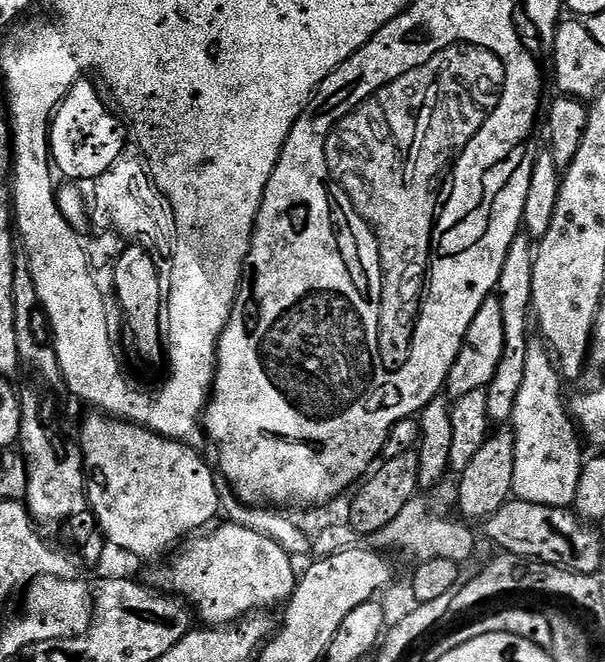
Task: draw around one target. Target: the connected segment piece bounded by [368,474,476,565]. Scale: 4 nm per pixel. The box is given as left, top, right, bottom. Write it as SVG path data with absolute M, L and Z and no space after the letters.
M454 474L444 476L442 482L431 489L430 495L418 494L406 504L405 509L390 522L390 525L370 536L368 538L369 547L383 552L402 550L417 561L445 558L455 564L463 565L464 560L470 559L472 551L476 548L476 540L472 537L471 530L467 528L469 525L467 523L464 525L450 518L436 516L436 514L444 513L448 508L455 509L459 505L459 500L459 477Z

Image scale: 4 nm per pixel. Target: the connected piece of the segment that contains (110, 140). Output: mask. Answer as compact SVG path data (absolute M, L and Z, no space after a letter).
M78 84L74 88L60 112L60 118L56 120L54 132L58 162L64 168L64 172L72 176L92 176L102 172L114 160L122 144L122 128L104 112L94 92L86 84Z

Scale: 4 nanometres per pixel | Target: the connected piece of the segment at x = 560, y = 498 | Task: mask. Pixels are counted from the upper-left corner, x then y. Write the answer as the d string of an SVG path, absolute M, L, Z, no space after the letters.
M529 339L526 350L526 374L510 421L514 442L514 478L512 496L542 506L567 508L575 505L578 478L586 463L580 453L581 437L570 415L566 396L560 393L562 377L557 361L543 339Z

